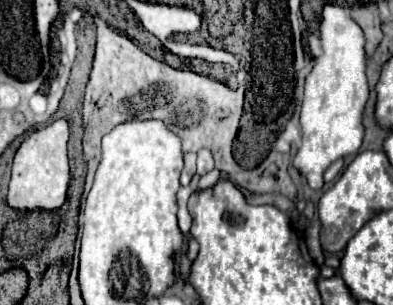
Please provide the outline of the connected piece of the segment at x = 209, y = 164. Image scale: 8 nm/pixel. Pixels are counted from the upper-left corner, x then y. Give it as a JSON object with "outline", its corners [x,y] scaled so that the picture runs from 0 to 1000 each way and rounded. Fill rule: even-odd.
{"outline":[[[529,489],[504,495],[504,574],[524,574],[529,561],[545,554],[545,521]]]}

